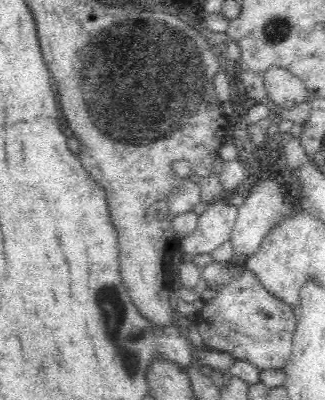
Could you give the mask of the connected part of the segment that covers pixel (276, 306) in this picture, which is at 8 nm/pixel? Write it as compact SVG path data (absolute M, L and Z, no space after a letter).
M240 268L243 275L233 277L193 317L203 337L203 346L227 352L235 360L247 360L261 370L283 369L292 353L297 311L267 291L257 275Z

